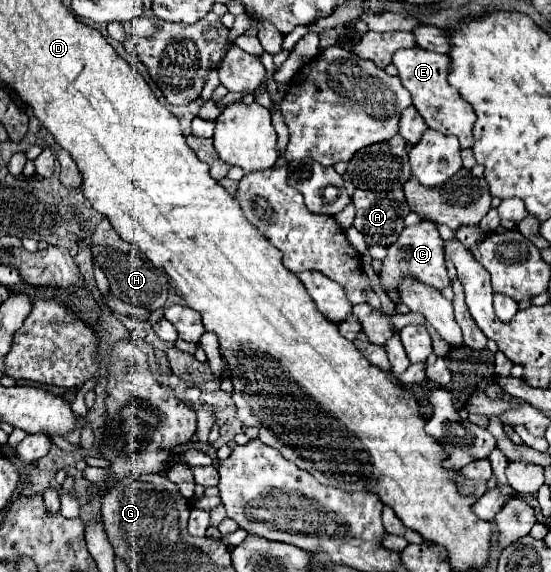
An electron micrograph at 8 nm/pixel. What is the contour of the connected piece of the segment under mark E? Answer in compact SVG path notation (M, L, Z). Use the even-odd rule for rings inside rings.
M412 47L412 49L398 49L394 53L392 63L398 69L400 81L408 87L408 91L412 95L412 105L424 117L426 125L434 131L444 133L444 135L456 135L462 149L472 149L472 145L474 145L472 127L474 127L474 121L476 121L476 113L460 97L460 93L448 83L450 57L434 53L434 51L420 49L420 47Z

